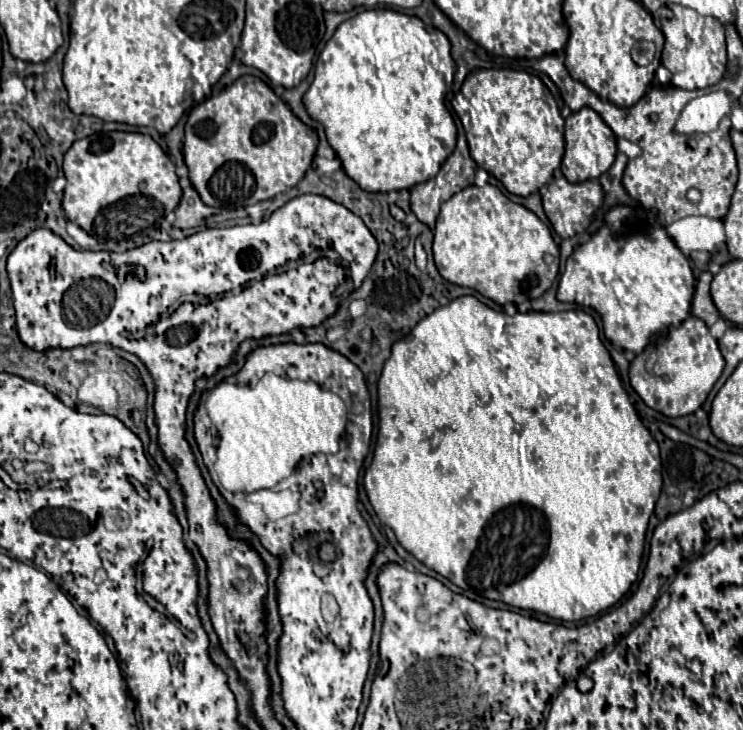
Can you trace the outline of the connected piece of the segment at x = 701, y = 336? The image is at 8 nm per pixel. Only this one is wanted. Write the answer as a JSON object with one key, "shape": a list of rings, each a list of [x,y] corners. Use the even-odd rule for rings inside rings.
{"shape":[[[689,315],[661,345],[649,345],[631,361],[629,379],[631,387],[651,409],[667,417],[683,417],[703,405],[723,367],[725,359],[717,347],[717,339],[701,319]]]}

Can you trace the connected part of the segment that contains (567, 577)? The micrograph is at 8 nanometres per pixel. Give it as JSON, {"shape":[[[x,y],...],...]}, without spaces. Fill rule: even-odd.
{"shape":[[[465,295],[465,297],[457,297],[453,299],[449,305],[435,309],[431,315],[427,315],[425,319],[421,319],[413,331],[401,339],[399,343],[393,345],[393,353],[391,357],[385,361],[383,373],[379,377],[379,435],[377,435],[377,443],[375,443],[375,453],[373,453],[373,461],[365,471],[363,477],[363,487],[365,493],[377,513],[377,517],[381,519],[383,525],[391,527],[397,541],[403,545],[405,551],[409,551],[415,559],[419,559],[425,567],[437,571],[439,575],[443,575],[445,579],[451,579],[453,575],[453,583],[465,591],[477,593],[481,597],[489,597],[489,599],[497,599],[497,601],[505,601],[507,605],[519,607],[519,609],[531,609],[537,613],[545,613],[553,619],[561,619],[561,621],[579,621],[591,615],[597,615],[605,609],[609,609],[611,605],[615,605],[633,585],[633,581],[637,579],[639,573],[639,565],[641,565],[641,555],[643,555],[643,547],[645,547],[645,533],[647,533],[647,525],[649,525],[649,517],[653,515],[655,503],[662,491],[662,474],[661,474],[661,455],[659,455],[659,445],[657,441],[651,437],[649,429],[641,423],[635,407],[629,401],[627,391],[623,389],[615,363],[609,355],[609,351],[605,349],[605,345],[599,339],[599,327],[595,323],[595,319],[585,313],[581,309],[561,311],[561,313],[543,313],[543,311],[527,311],[527,313],[517,312],[517,315],[509,317],[503,311],[495,311],[491,307],[487,307],[485,303],[481,303],[477,297],[473,295]]]}

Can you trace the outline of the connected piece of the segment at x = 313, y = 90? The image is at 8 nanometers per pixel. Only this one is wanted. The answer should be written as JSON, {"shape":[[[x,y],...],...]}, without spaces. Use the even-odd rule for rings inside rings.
{"shape":[[[373,8],[365,11],[361,11],[359,15],[343,21],[335,35],[327,41],[325,49],[319,53],[317,57],[317,63],[315,63],[315,79],[309,87],[309,91],[305,93],[303,97],[303,103],[309,111],[309,115],[313,119],[317,119],[319,123],[323,123],[325,127],[325,133],[327,133],[327,139],[331,143],[331,147],[335,149],[337,157],[341,159],[343,163],[343,169],[347,171],[347,175],[351,175],[351,179],[355,179],[359,183],[359,187],[363,187],[365,191],[399,191],[399,189],[409,189],[413,187],[415,183],[423,183],[431,177],[437,175],[439,167],[445,163],[447,155],[451,155],[451,151],[455,149],[455,139],[457,139],[457,129],[455,129],[455,123],[453,123],[453,117],[451,113],[447,111],[445,104],[445,93],[449,90],[454,81],[455,62],[451,56],[451,43],[439,29],[431,27],[431,25],[425,25],[419,17],[413,17],[413,15],[403,15],[403,13],[397,13],[397,11],[391,11],[391,9],[385,8]]]}

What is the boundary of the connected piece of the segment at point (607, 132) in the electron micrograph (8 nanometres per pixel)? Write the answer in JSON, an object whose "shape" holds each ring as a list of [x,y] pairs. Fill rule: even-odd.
{"shape":[[[583,107],[579,113],[571,113],[565,119],[565,155],[561,161],[561,171],[569,183],[581,183],[587,179],[597,179],[603,175],[615,161],[617,139],[607,123],[589,107]]]}

